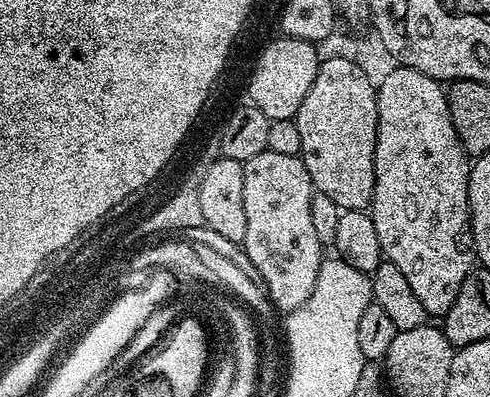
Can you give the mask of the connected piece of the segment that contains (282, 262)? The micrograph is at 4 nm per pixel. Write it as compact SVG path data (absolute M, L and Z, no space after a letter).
M262 151L257 153L257 157L249 157L249 161L243 164L243 172L245 173L245 237L241 246L246 249L249 261L253 261L253 265L257 269L259 279L265 288L266 298L276 303L283 310L283 313L296 311L300 305L309 297L309 293L313 293L313 285L317 281L317 269L323 263L325 258L324 244L320 243L316 231L313 230L313 220L309 214L309 201L311 200L312 185L309 173L305 169L302 158L299 155L290 155L289 153L273 153L272 151Z

